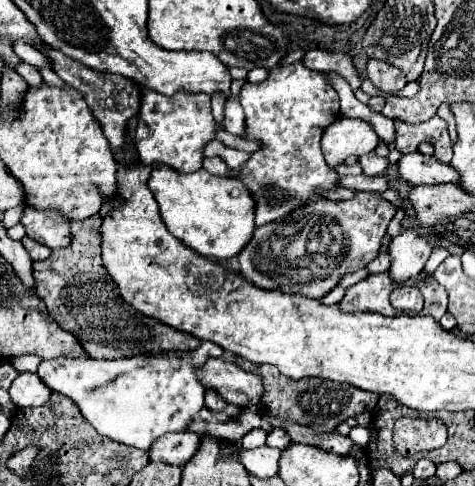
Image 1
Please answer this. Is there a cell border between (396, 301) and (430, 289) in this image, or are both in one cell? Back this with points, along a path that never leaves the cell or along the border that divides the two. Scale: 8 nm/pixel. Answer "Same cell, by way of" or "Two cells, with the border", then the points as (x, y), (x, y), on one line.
Two cells, with the border (409, 284), (410, 286), (415, 286), (418, 289), (418, 292), (421, 292), (421, 295), (423, 296), (424, 307), (421, 309), (420, 313)

